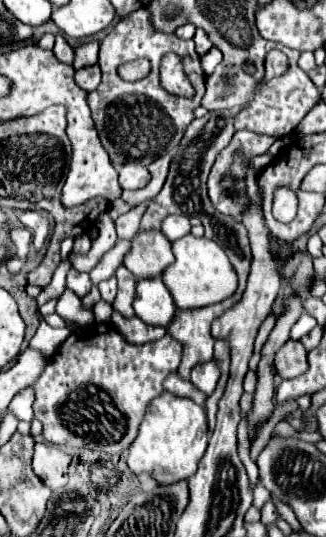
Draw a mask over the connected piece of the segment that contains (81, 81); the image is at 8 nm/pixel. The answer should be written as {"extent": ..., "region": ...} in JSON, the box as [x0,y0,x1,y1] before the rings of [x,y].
{"extent":[76,64,100,92],"region":[[[98,64],[84,66],[84,68],[76,70],[76,84],[80,88],[84,88],[86,92],[90,92],[92,88],[98,88],[98,84],[100,84],[100,68],[98,68]]]}

